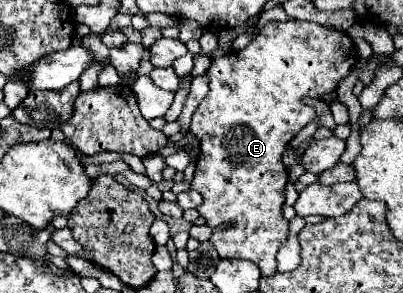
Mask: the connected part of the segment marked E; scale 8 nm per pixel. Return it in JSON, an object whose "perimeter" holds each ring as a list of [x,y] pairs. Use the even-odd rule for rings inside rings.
{"perimeter":[[[298,19],[270,21],[248,47],[212,61],[206,73],[210,79],[210,93],[196,107],[190,123],[190,131],[200,139],[200,159],[196,161],[192,189],[204,197],[198,211],[206,217],[206,223],[214,227],[210,241],[220,257],[252,261],[260,267],[264,277],[276,271],[276,253],[286,243],[290,229],[288,221],[282,219],[284,187],[288,183],[282,153],[290,139],[316,117],[314,107],[304,105],[302,97],[310,95],[322,101],[328,93],[338,89],[340,81],[348,77],[356,63],[358,53],[354,51],[350,35],[334,27]]]}

